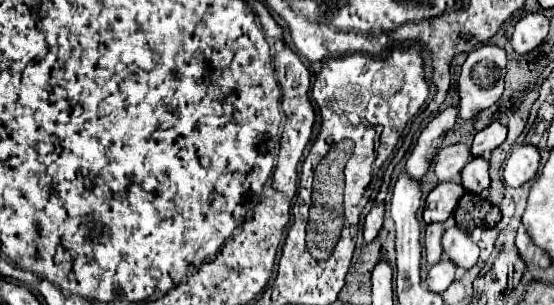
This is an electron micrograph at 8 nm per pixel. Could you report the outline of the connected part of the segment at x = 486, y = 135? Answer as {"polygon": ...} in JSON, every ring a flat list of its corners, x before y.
{"polygon":[[493,121,491,125,487,125,485,129,481,129,475,139,473,139,473,147,471,147,471,153,475,157,479,155,485,155,489,151,493,151,495,147,499,147,507,137,507,127,501,125,499,121]]}

